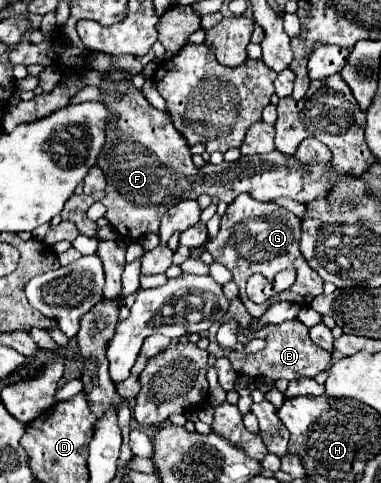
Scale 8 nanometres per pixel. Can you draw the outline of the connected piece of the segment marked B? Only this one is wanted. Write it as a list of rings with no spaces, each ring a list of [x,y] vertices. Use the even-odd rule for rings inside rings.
[[[293,319],[293,321],[287,321],[287,323],[281,323],[281,325],[271,325],[271,327],[261,327],[257,333],[253,333],[253,337],[261,337],[267,341],[267,347],[257,351],[257,353],[239,353],[239,351],[227,351],[223,347],[219,347],[219,343],[215,341],[215,335],[217,335],[217,329],[219,329],[221,323],[213,323],[211,329],[209,329],[209,355],[215,355],[215,357],[229,357],[231,363],[233,363],[233,369],[237,373],[243,373],[243,375],[249,375],[253,379],[257,377],[269,377],[269,379],[301,379],[301,377],[315,377],[317,373],[329,369],[331,365],[331,355],[327,351],[321,351],[319,347],[315,347],[315,343],[311,341],[309,337],[309,329],[299,321],[299,319]]]

